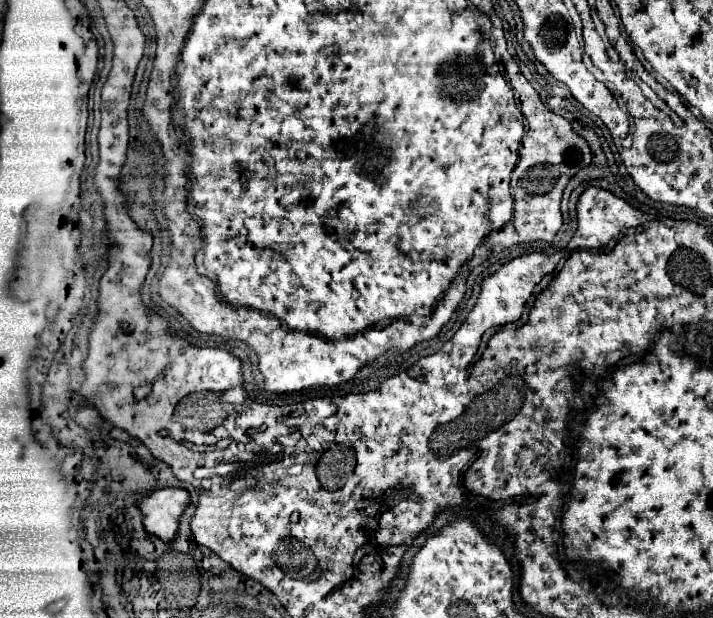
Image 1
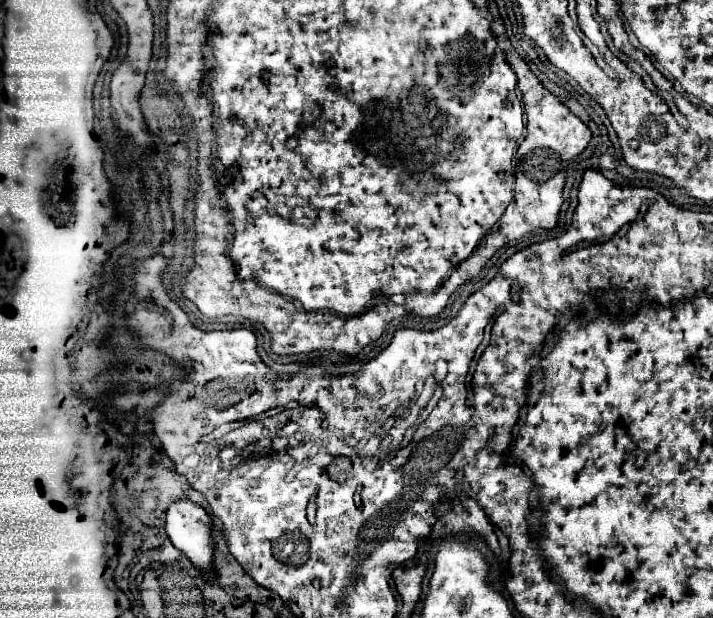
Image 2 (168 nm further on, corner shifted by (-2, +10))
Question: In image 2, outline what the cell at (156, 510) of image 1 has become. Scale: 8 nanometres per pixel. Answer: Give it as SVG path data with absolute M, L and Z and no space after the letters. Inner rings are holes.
M174 500L166 512L166 534L170 542L192 560L206 580L216 576L212 570L210 516L200 504Z

